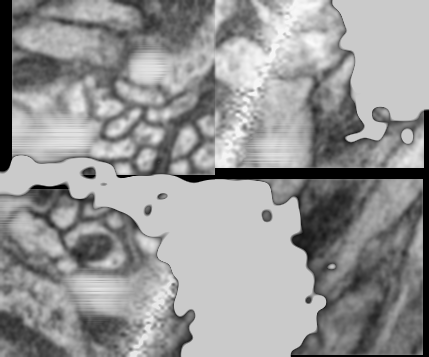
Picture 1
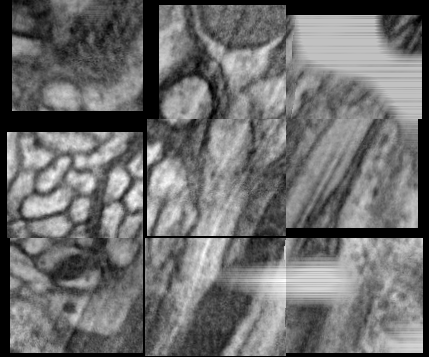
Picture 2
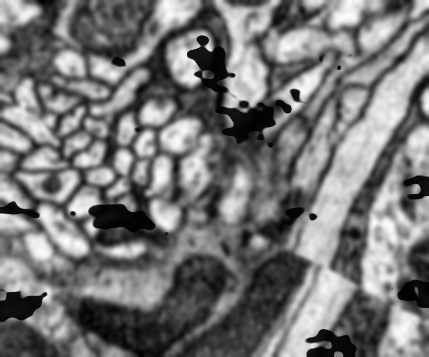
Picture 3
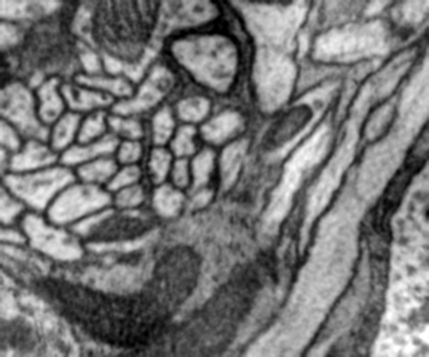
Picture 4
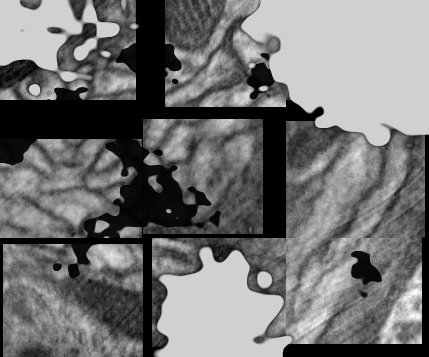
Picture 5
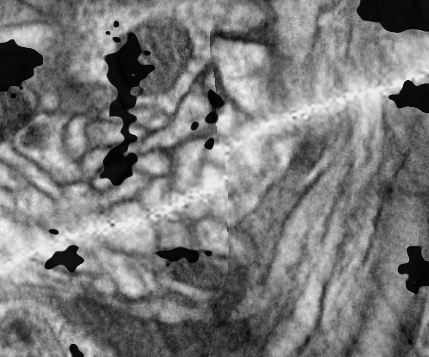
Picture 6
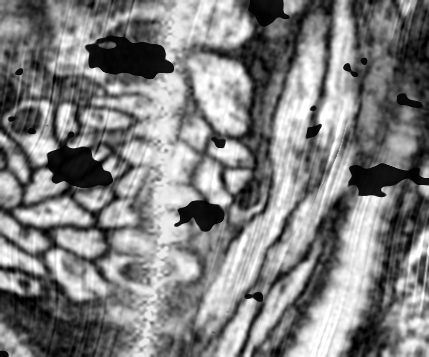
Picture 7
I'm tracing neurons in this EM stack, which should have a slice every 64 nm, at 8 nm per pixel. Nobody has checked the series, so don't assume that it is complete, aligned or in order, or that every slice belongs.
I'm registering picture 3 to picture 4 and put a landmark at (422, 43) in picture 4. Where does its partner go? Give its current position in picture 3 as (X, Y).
(395, 46)

